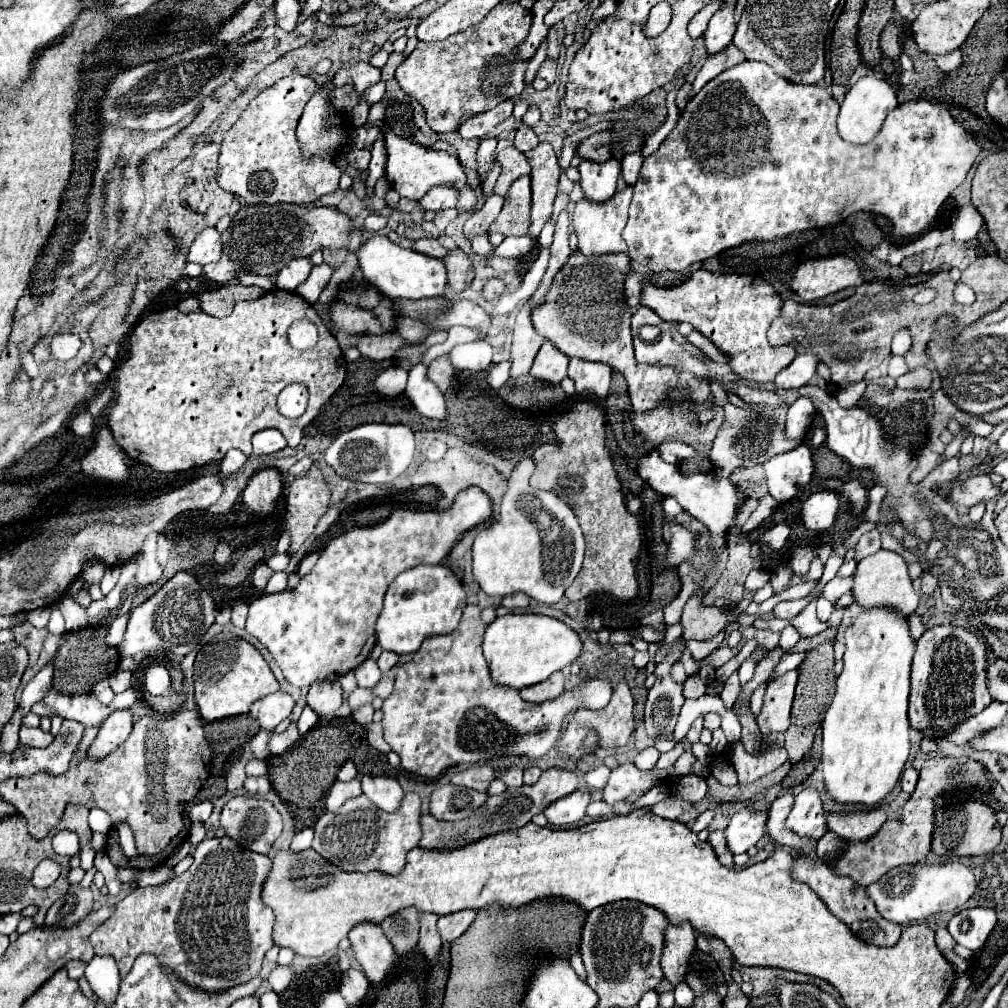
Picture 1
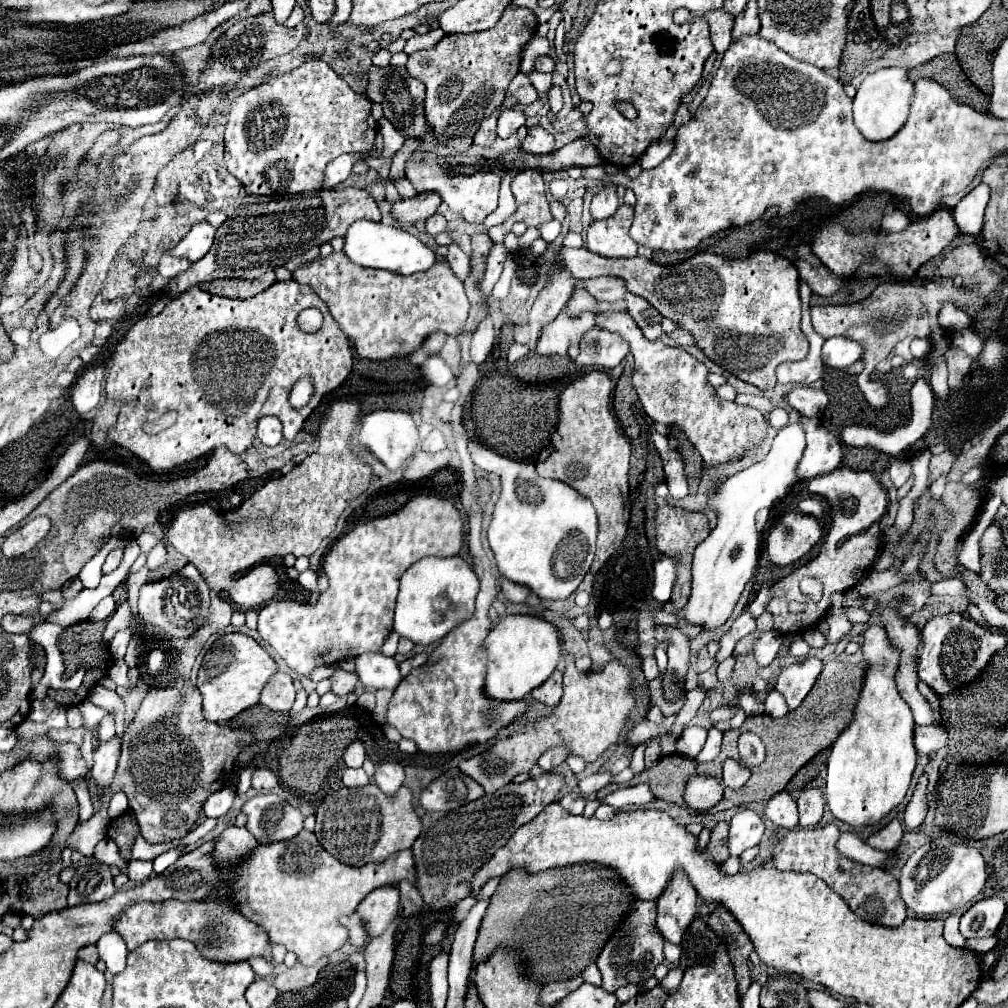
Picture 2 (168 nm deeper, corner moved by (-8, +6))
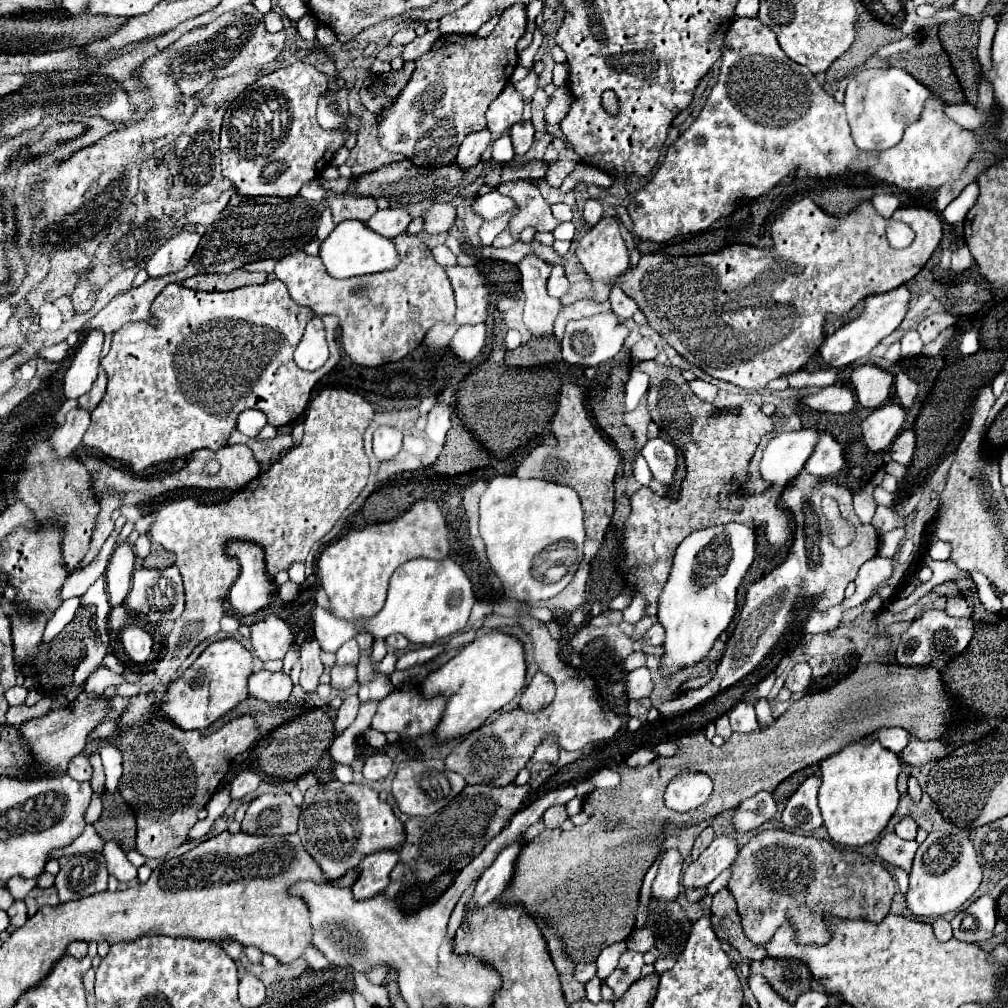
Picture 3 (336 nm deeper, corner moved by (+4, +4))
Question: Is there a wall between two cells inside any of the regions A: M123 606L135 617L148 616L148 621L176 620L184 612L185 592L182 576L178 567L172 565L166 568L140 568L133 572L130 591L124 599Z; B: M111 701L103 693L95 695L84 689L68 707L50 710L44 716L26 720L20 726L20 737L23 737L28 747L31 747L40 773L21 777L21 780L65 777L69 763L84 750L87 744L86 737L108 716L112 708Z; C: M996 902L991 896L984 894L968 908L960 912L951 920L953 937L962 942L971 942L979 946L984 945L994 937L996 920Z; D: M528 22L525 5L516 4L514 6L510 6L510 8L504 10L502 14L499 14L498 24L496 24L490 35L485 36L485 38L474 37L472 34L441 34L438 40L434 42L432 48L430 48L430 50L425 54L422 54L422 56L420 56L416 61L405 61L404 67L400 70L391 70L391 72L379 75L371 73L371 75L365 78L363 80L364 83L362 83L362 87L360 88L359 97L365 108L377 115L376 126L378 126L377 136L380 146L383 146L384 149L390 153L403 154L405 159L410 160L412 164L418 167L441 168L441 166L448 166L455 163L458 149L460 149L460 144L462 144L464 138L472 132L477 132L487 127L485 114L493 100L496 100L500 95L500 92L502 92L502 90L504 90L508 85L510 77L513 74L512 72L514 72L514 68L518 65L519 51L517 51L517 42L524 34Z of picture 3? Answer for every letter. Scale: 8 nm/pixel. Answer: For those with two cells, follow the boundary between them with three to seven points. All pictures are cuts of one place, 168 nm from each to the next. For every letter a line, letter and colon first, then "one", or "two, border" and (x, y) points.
A: one
B: one
C: one
D: two, border (415, 61), (414, 69), (407, 83), (377, 115)

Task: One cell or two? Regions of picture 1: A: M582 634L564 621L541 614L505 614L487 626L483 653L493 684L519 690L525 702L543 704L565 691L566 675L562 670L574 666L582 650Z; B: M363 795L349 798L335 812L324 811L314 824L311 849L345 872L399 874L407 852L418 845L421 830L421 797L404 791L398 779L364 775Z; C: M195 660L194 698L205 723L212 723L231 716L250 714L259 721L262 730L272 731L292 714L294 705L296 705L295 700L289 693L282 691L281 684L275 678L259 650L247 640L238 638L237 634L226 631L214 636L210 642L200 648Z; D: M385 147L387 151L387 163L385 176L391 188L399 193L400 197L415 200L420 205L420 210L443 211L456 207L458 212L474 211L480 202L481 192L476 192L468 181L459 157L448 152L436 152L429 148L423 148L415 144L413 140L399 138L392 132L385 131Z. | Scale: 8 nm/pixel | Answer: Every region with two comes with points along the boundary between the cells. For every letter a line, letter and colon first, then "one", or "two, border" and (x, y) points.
A: two, border (561, 671), (555, 671), (538, 683), (522, 687), (519, 690)
B: two, border (405, 791), (398, 807), (389, 812), (379, 809), (363, 795)
C: two, border (281, 689), (260, 697), (250, 707), (249, 713)
D: two, border (418, 202), (432, 187), (443, 184), (448, 185), (456, 194), (456, 206)

